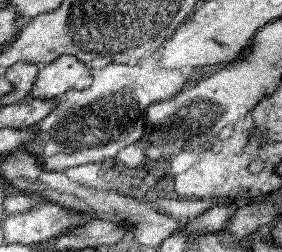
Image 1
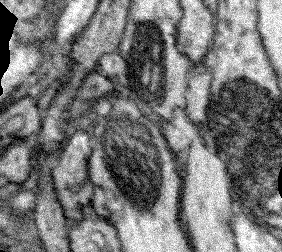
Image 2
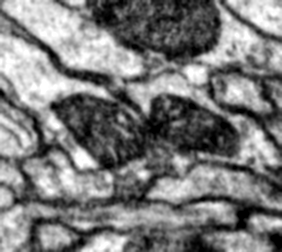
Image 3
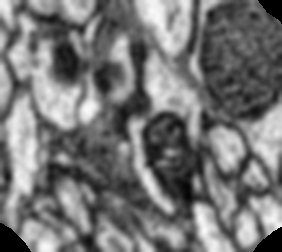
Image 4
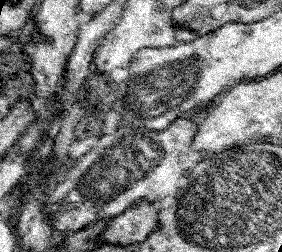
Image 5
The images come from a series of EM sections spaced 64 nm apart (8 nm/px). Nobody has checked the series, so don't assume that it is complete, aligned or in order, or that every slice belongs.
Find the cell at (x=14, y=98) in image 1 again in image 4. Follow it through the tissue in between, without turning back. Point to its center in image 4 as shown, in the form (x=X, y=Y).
(x=253, y=176)

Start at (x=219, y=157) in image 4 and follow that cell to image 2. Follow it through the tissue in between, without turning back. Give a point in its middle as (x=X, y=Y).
(x=194, y=33)

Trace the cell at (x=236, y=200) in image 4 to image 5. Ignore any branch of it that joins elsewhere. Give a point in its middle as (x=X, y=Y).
(x=86, y=239)

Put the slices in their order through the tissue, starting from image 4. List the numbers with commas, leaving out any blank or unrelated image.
4, 1, 5, 3, 2

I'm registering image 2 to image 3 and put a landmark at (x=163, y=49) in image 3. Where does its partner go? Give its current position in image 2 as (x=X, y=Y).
(x=210, y=122)

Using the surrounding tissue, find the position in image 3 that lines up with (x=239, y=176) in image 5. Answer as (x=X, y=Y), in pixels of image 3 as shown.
(x=136, y=15)

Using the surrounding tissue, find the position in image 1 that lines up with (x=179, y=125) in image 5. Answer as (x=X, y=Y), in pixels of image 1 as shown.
(x=161, y=92)

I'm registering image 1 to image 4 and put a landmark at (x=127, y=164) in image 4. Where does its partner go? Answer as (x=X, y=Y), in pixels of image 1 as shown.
(x=120, y=160)

